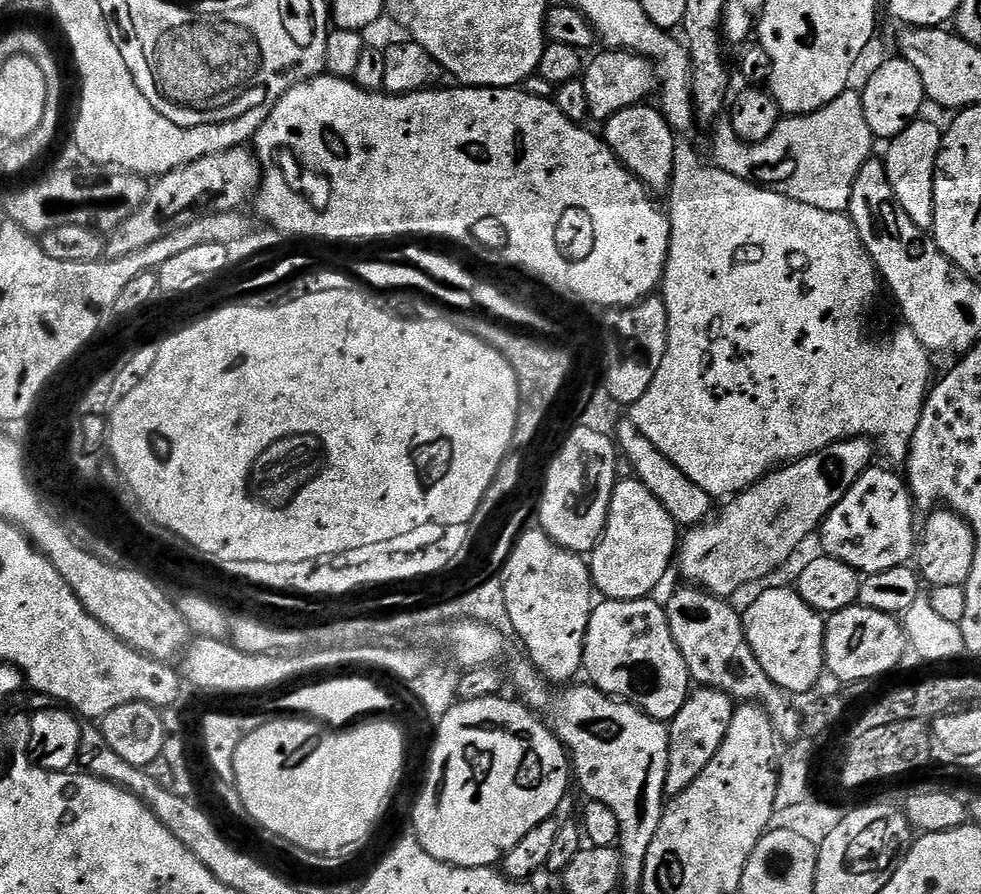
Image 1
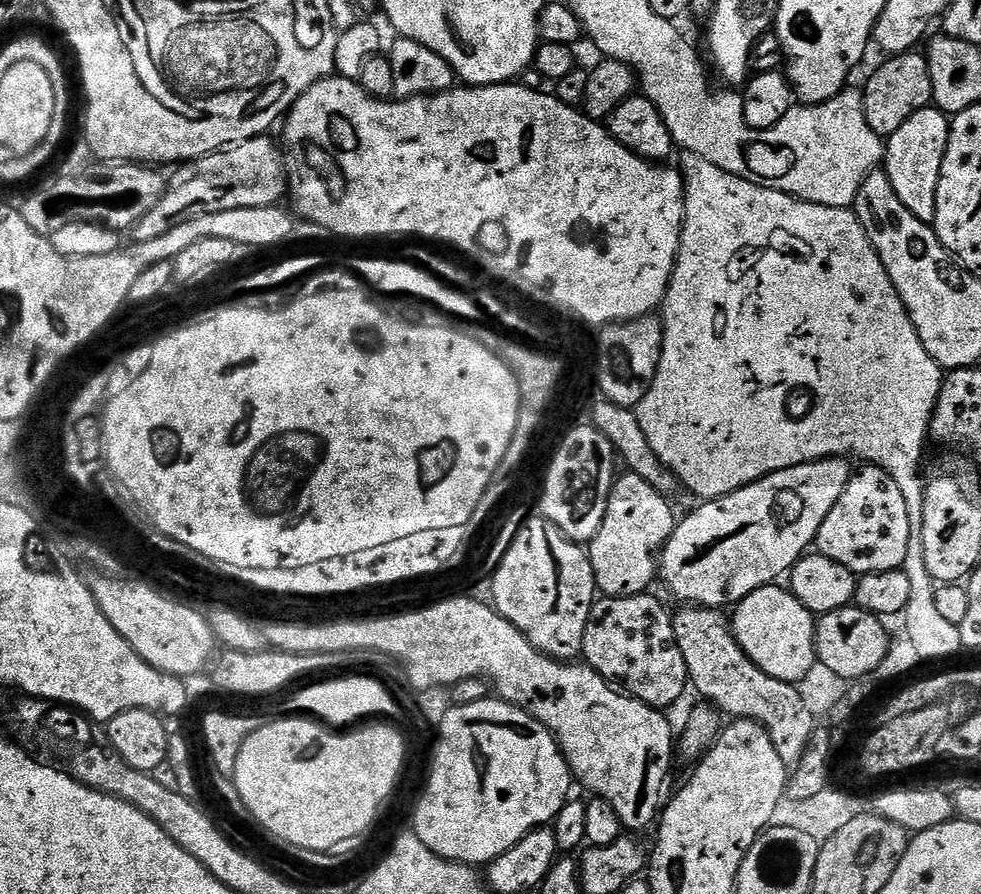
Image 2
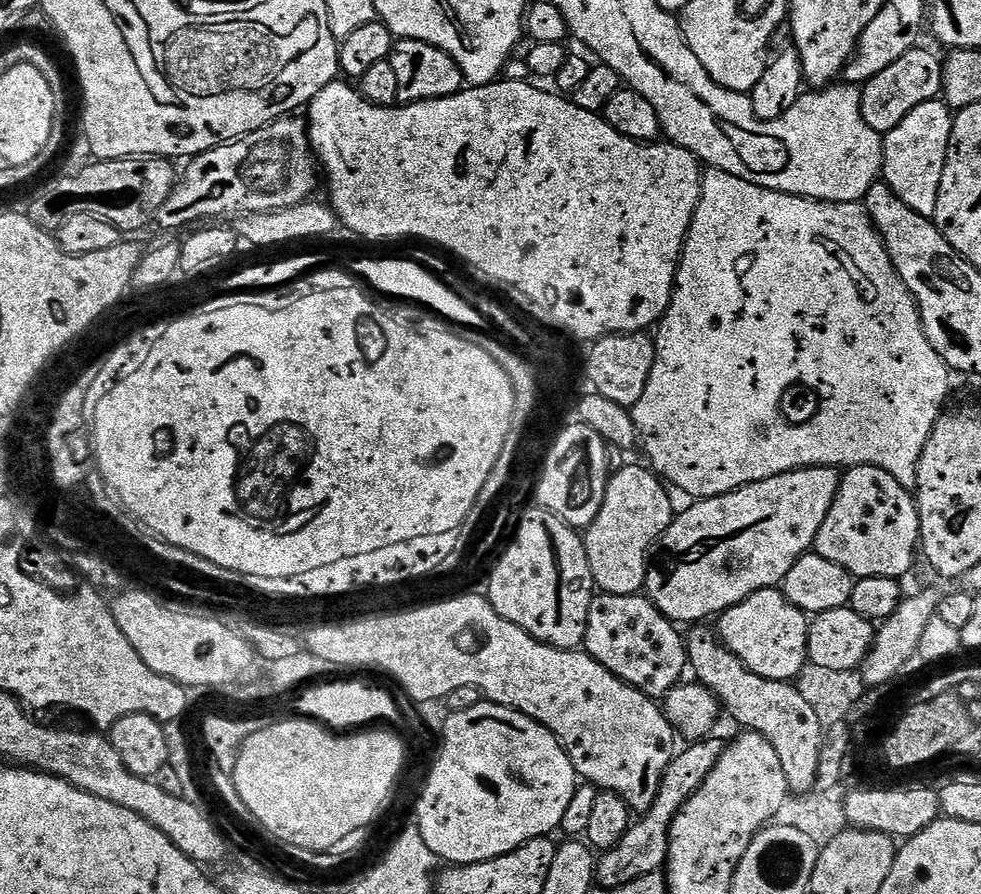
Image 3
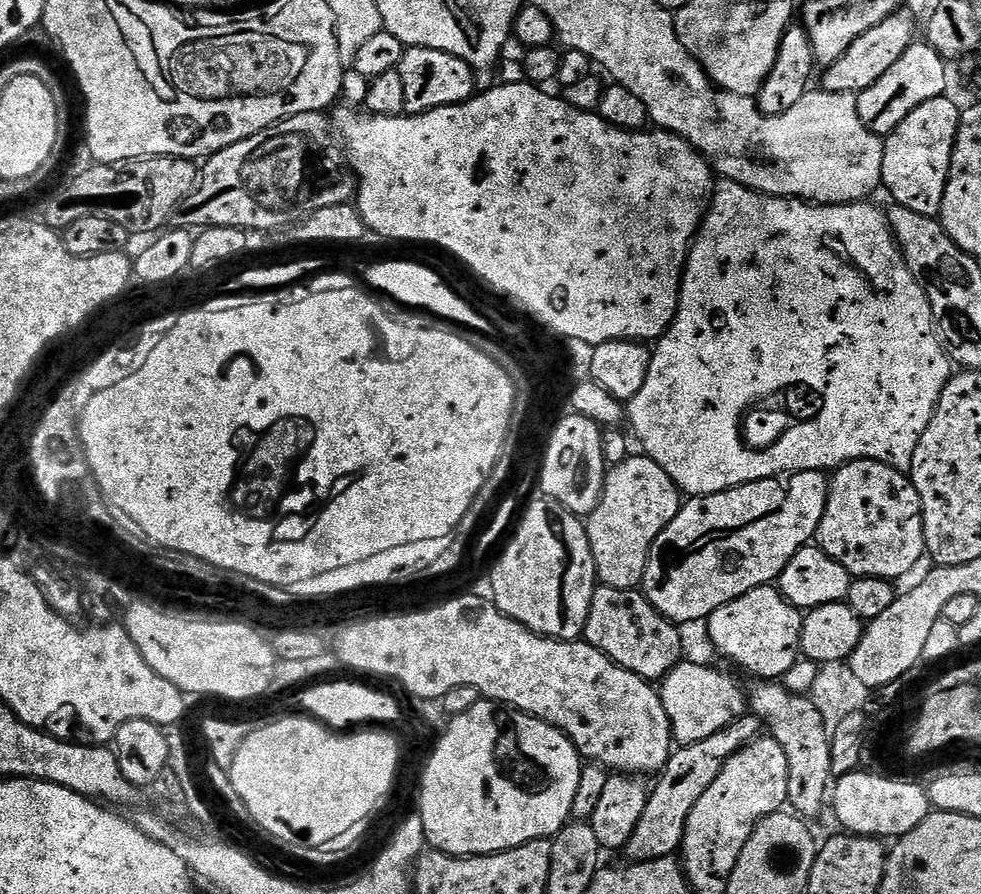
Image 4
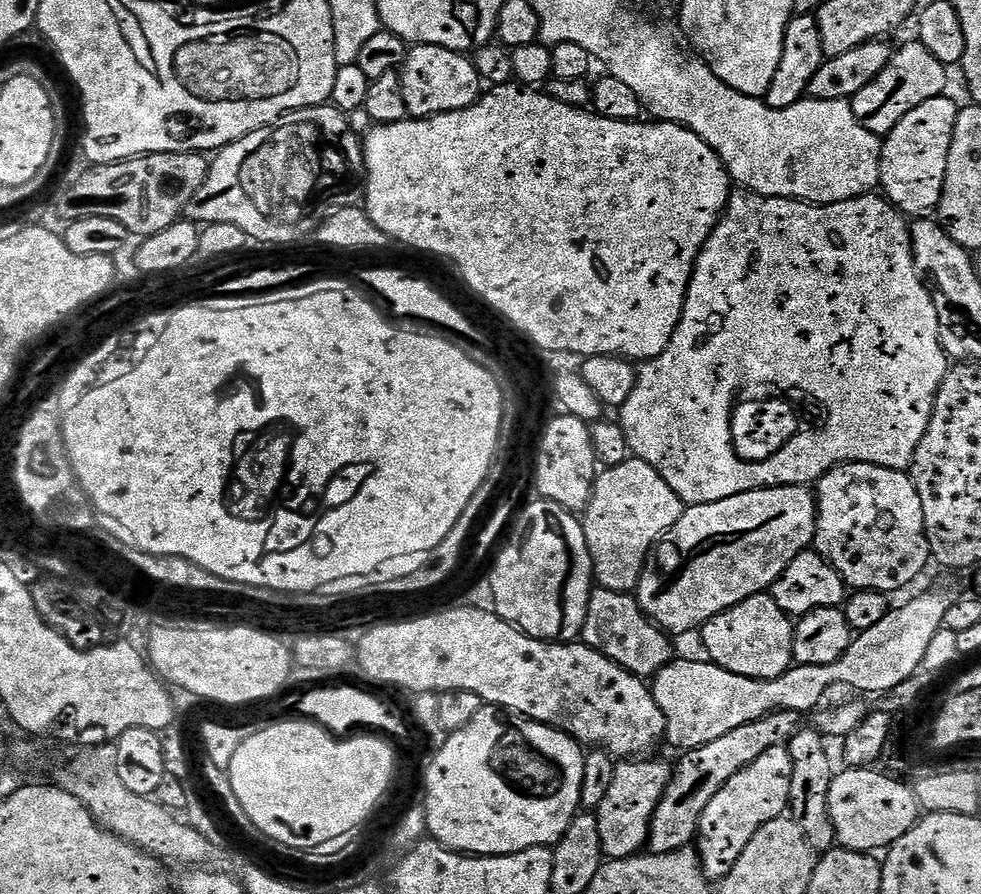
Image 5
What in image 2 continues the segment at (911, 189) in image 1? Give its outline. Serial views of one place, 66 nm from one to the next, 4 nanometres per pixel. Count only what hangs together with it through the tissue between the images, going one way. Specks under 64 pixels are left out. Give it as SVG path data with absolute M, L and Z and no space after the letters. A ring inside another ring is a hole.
M929 106L910 114L894 134L887 137L882 167L894 186L894 194L902 198L902 206L922 222L932 224L936 218L938 178L942 170L942 158L948 145L950 120L935 106Z

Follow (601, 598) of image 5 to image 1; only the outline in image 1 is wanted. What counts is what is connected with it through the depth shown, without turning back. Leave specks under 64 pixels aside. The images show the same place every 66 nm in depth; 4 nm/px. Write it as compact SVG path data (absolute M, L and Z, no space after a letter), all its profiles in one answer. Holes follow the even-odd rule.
M656 598L601 599L590 614L582 672L599 692L635 704L650 718L665 722L679 714L694 684L686 658L682 658L682 650L678 650L674 634L670 634L665 605Z

